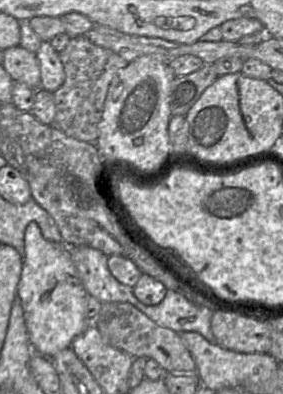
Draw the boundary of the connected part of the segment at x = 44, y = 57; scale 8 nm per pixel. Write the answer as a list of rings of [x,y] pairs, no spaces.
[[[42,41],[36,57],[40,65],[40,87],[54,93],[65,80],[65,71],[59,52],[53,48],[50,41]]]

